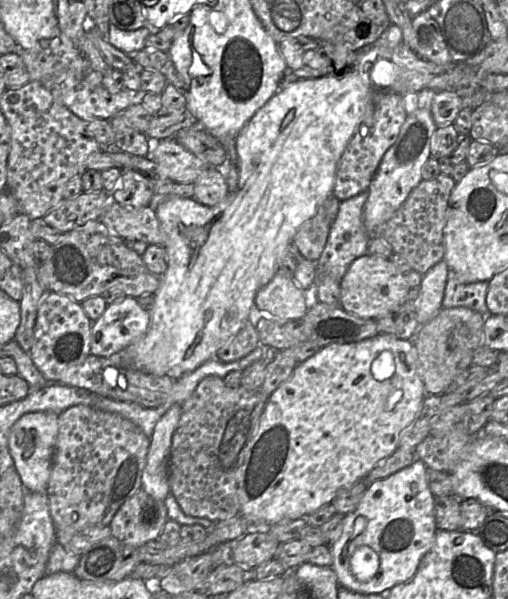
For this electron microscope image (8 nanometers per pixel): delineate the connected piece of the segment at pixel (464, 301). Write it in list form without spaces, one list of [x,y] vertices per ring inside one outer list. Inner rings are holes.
[[[449,268],[442,307],[470,308],[486,318],[491,314],[486,305],[488,286],[486,281],[463,283],[459,280],[455,271]]]

